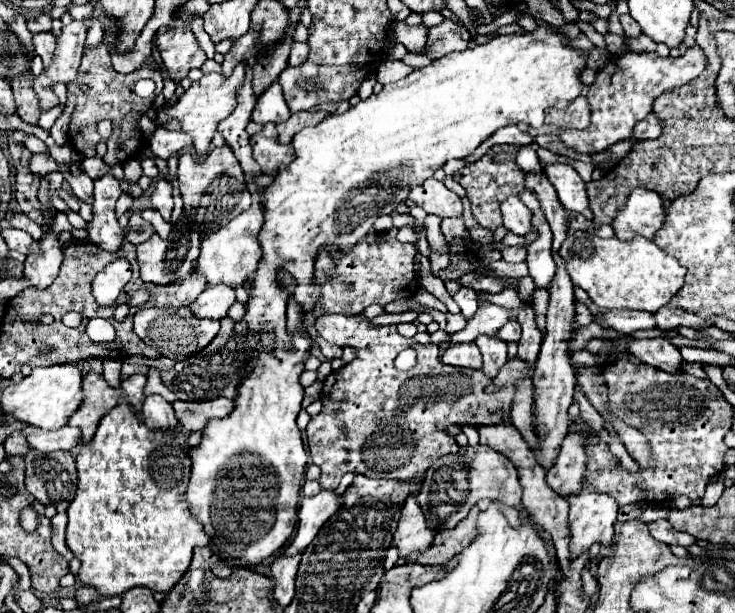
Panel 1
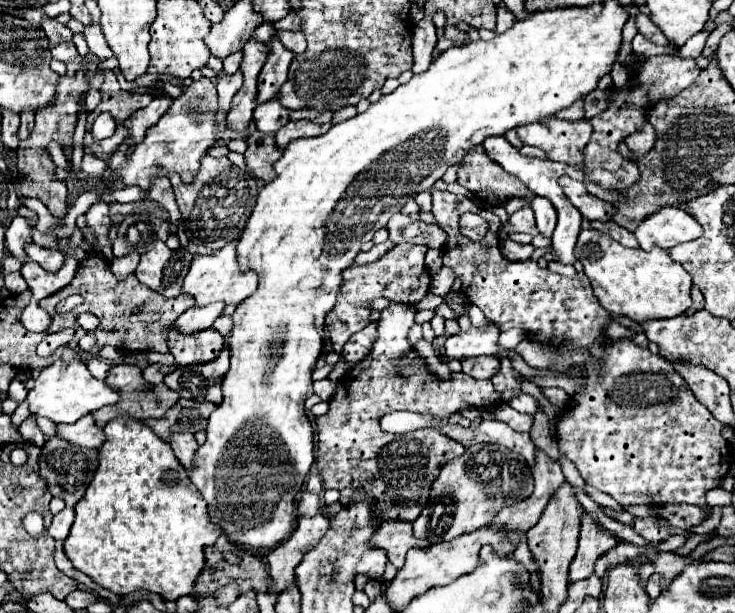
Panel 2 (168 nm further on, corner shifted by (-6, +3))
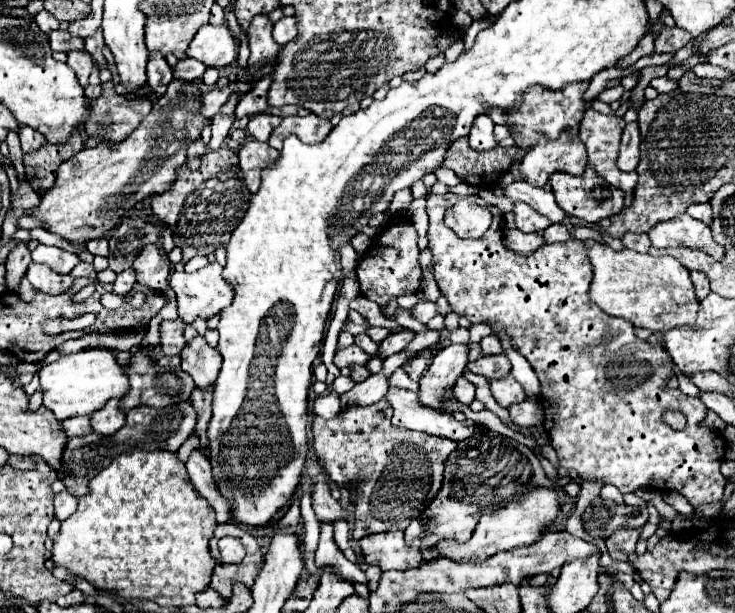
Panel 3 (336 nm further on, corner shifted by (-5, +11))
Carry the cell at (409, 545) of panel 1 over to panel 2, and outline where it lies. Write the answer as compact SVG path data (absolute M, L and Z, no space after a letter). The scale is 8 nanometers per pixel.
M385 520L379 526L379 532L375 532L375 540L371 540L377 548L383 548L387 552L389 562L399 570L403 568L405 554L411 548L417 546L429 546L425 538L415 538L413 536L413 524L405 520Z

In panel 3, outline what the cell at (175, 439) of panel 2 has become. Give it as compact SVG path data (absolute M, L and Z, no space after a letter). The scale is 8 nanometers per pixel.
M194 450L186 462L186 470L190 474L190 480L194 484L194 488L210 502L210 506L216 510L216 516L218 516L218 522L220 524L226 524L226 522L232 522L232 516L230 516L230 504L226 502L226 498L220 494L218 486L214 484L214 476L212 476L212 466L208 462L208 458Z

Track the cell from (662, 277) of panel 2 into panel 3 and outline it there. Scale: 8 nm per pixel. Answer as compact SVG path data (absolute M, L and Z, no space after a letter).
M594 240L586 242L590 262L594 266L594 278L590 284L590 300L596 302L606 314L624 318L636 328L650 332L668 332L672 328L696 328L696 314L700 302L694 294L688 270L672 256L654 258L632 250L614 252L612 248Z

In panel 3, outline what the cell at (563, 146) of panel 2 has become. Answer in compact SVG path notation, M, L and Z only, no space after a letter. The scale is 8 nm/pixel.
M562 132L562 136L554 142L540 140L540 144L530 148L520 162L520 174L532 186L546 188L550 174L566 172L580 176L584 174L586 164L588 156L584 144L578 138L570 140L568 132Z

